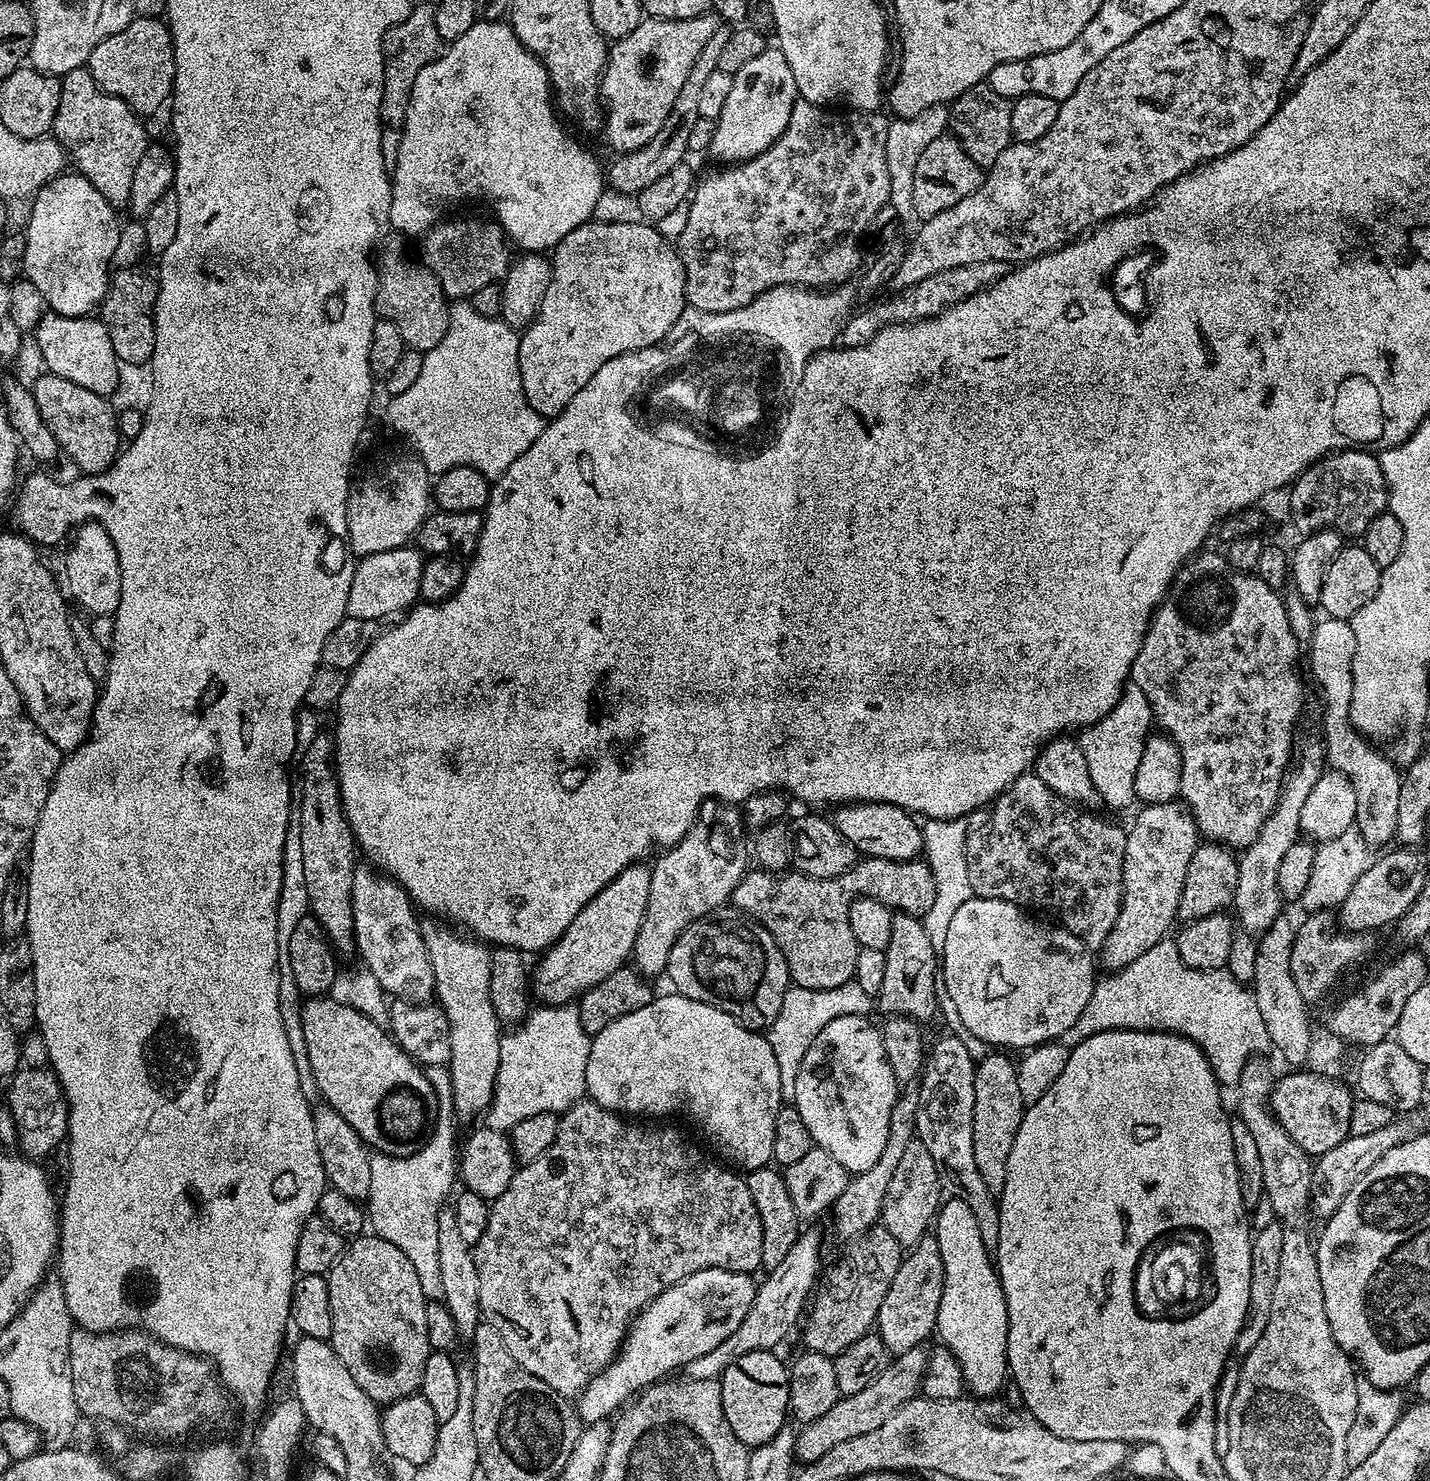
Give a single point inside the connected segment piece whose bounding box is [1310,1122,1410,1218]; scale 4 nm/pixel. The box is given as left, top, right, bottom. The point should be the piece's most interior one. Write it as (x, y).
(1333, 1173)

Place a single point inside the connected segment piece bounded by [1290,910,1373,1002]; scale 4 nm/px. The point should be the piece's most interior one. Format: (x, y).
(1320, 954)

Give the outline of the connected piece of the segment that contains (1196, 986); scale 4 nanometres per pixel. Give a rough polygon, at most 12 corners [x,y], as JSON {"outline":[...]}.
{"outline":[[1159,940],[1097,983],[1071,1046],[1176,1032],[1237,1082],[1269,1051],[1253,993]]}

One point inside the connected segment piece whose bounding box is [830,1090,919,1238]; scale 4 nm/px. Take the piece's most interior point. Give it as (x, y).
(857, 1209)

